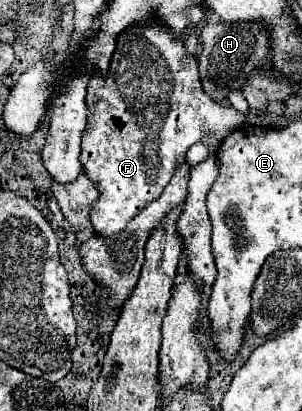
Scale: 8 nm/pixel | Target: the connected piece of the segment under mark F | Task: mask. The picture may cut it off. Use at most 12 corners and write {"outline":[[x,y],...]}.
{"outline":[[157,19],[117,37],[87,87],[91,223],[125,229],[205,135],[211,101]]}

